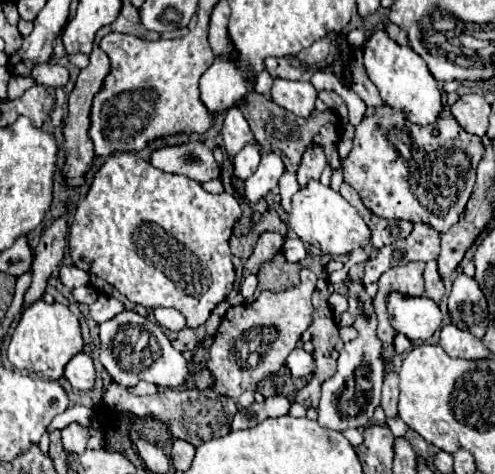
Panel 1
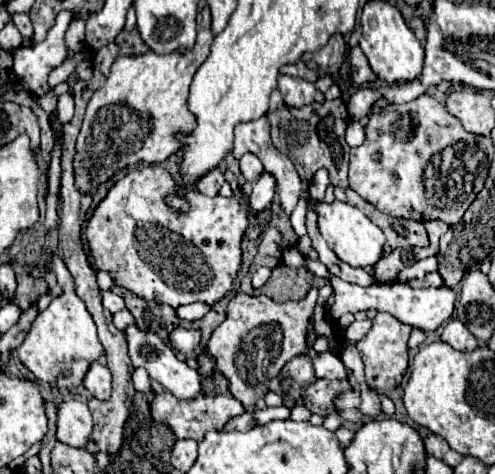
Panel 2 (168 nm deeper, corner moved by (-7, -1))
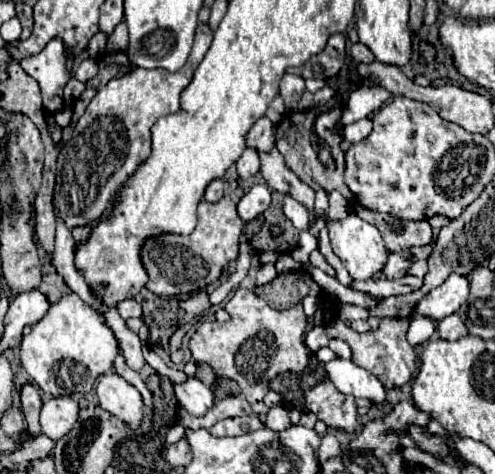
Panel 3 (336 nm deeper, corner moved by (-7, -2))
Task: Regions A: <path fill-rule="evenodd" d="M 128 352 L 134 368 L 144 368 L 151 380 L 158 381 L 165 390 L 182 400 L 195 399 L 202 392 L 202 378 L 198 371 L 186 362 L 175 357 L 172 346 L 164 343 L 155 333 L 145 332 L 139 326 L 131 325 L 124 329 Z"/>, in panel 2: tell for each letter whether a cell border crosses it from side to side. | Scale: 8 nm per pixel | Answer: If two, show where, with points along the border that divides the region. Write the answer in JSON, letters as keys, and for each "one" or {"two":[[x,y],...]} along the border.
{"A":"one"}

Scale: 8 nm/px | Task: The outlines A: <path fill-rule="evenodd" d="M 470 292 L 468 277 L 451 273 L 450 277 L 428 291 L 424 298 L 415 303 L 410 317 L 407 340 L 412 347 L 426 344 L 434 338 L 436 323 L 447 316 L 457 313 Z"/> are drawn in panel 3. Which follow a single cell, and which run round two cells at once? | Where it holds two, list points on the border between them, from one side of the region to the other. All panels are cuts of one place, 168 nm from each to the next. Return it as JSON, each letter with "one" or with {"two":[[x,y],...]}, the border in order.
{"A":{"two":[[412,314],[424,315],[435,323]]}}

